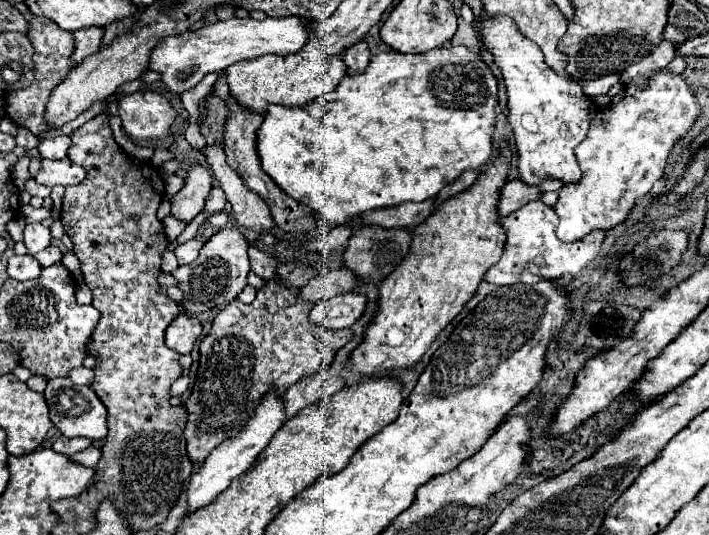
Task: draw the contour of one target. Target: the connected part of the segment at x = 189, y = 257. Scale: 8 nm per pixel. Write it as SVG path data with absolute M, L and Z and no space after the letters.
M195 238L189 240L189 242L185 242L185 244L181 244L181 246L177 246L177 248L175 248L175 254L177 254L179 264L189 264L189 262L193 262L193 260L199 256L201 246L203 246L203 242L199 242L199 240L195 240Z

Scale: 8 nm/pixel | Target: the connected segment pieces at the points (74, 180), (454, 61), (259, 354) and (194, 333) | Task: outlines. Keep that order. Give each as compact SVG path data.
M69 158L41 160L41 170L35 176L35 180L45 186L79 184L79 182L83 182L83 178L85 178L85 170L77 164L73 164Z
M439 46L425 54L403 54L403 52L383 52L377 56L371 56L371 62L367 70L359 76L345 76L341 84L329 92L323 94L317 100L311 100L309 104L301 108L283 108L283 106L267 106L267 114L263 118L263 126L257 134L257 152L261 158L263 170L275 180L275 184L281 186L283 192L287 192L293 200L313 208L321 216L325 216L331 224L345 224L351 216L361 214L365 210L377 210L377 208L391 208L401 202L423 202L429 198L435 198L439 190L447 184L451 184L455 178L461 176L467 168L479 168L483 166L491 154L493 154L493 134L495 134L495 122L497 122L497 78L493 76L491 68L483 62L483 58L475 52L471 52L465 46Z
M277 280L265 282L263 288L257 290L257 298L251 304L243 304L239 300L231 300L213 320L211 330L201 340L201 362L197 370L197 378L193 384L193 392L185 402L185 410L189 414L185 426L187 440L187 456L193 464L201 464L211 450L215 450L227 438L233 438L243 430L247 420L253 416L257 402L267 394L275 392L281 396L289 386L297 384L305 376L311 376L319 366L333 360L335 352L347 344L351 338L351 330L327 330L313 322L309 322L307 314L313 308L311 302L299 302L297 288L285 288Z
M179 314L165 330L165 342L171 350L179 354L189 354L193 350L193 344L201 336L201 332L203 332L203 326L197 318Z

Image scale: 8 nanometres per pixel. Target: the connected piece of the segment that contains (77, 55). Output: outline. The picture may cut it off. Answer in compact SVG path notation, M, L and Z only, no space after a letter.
M89 28L89 30L79 30L73 34L75 38L75 50L73 50L73 66L81 64L87 56L99 52L101 48L101 38L103 38L103 28Z

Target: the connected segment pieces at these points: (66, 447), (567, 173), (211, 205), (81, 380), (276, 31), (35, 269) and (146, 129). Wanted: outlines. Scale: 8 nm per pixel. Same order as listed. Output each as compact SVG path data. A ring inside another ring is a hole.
M59 436L55 442L53 442L53 450L65 454L65 456L71 456L75 452L81 452L85 450L87 446L91 446L91 440L87 438L65 438L65 436Z
M485 13L481 16L481 26L483 42L493 54L495 64L501 68L507 84L509 124L515 132L521 180L531 186L537 186L547 176L555 176L567 184L577 182L581 170L573 150L585 138L591 118L597 114L597 104L583 94L579 82L559 78L545 64L539 46L529 38L523 38L511 18L493 18ZM571 104L575 104L575 108Z
M215 186L215 188L209 192L203 210L205 210L207 214L217 214L217 212L223 212L225 206L227 206L227 202L225 202L225 194L223 194L221 188Z
M81 366L81 368L75 368L75 370L71 370L69 378L71 378L75 384L91 386L91 384L93 384L93 380L95 380L95 372L93 372L91 368L85 368L85 366Z
M285 16L285 18L271 18L255 20L255 18L231 18L225 22L207 24L195 32L183 32L179 36L165 38L163 44L159 44L153 50L151 56L151 70L161 72L163 82L171 92L185 92L209 72L221 72L229 68L235 62L247 60L247 58L259 58L263 54L277 54L277 56L289 56L295 54L295 50L301 50L309 40L307 32L307 20L299 16Z
M15 254L15 256L9 258L7 274L13 280L19 280L19 282L33 280L33 278L39 276L39 272L41 272L41 264L33 256L29 256L29 254L25 254L25 256L17 256Z
M143 88L119 100L119 118L123 130L137 142L167 140L177 110L159 92Z

